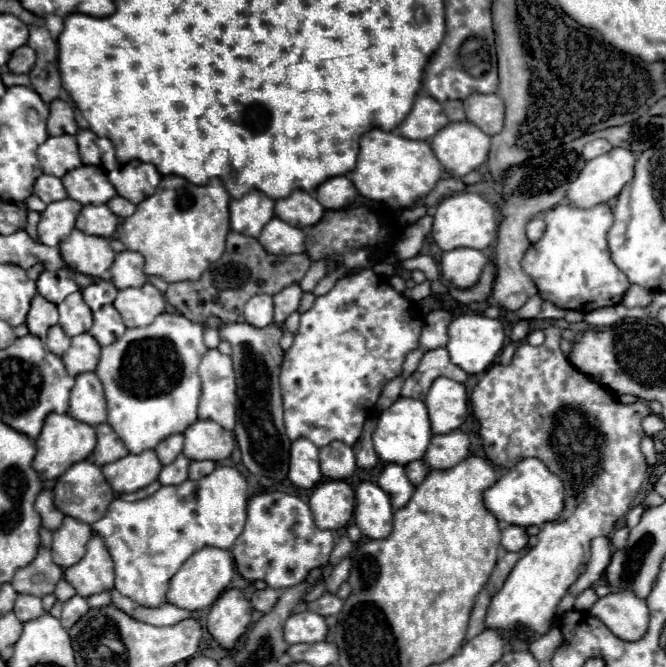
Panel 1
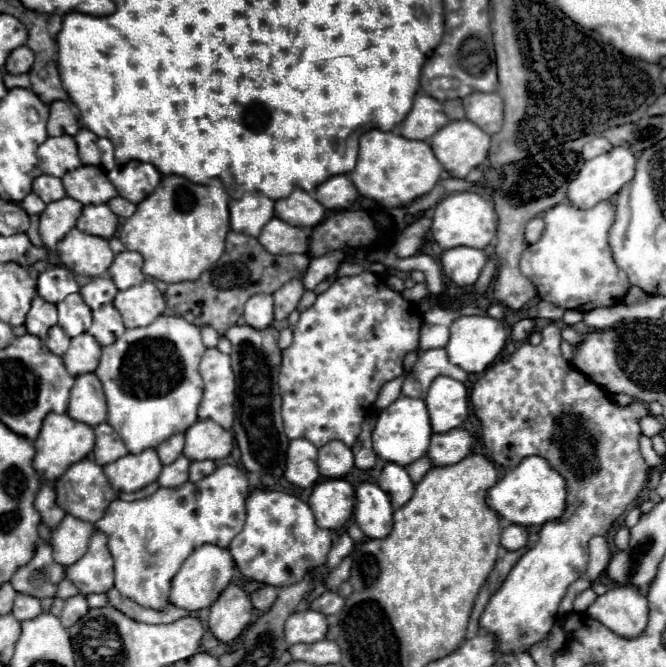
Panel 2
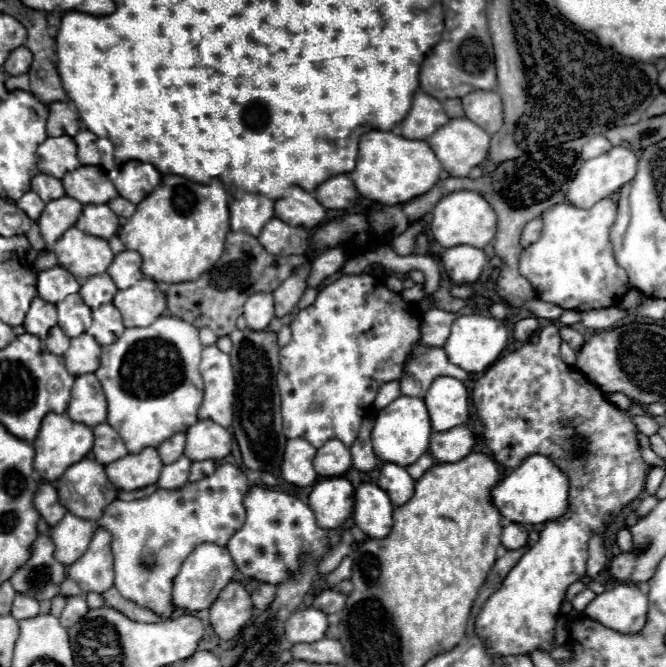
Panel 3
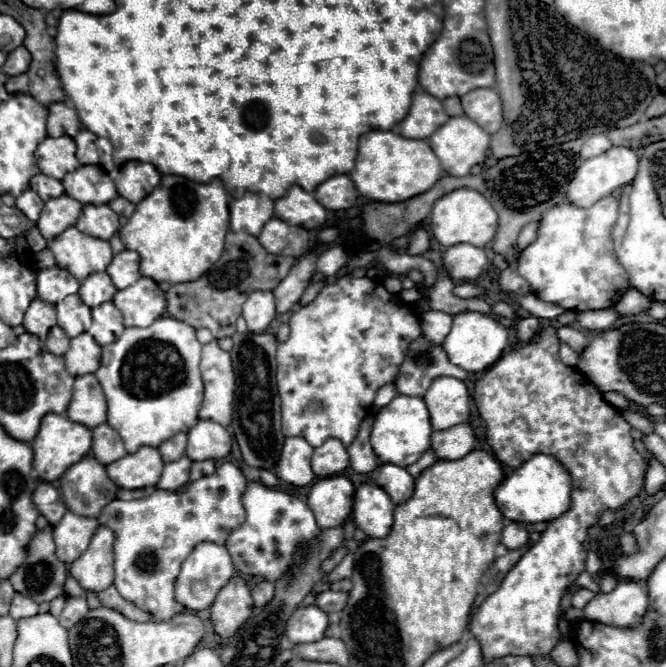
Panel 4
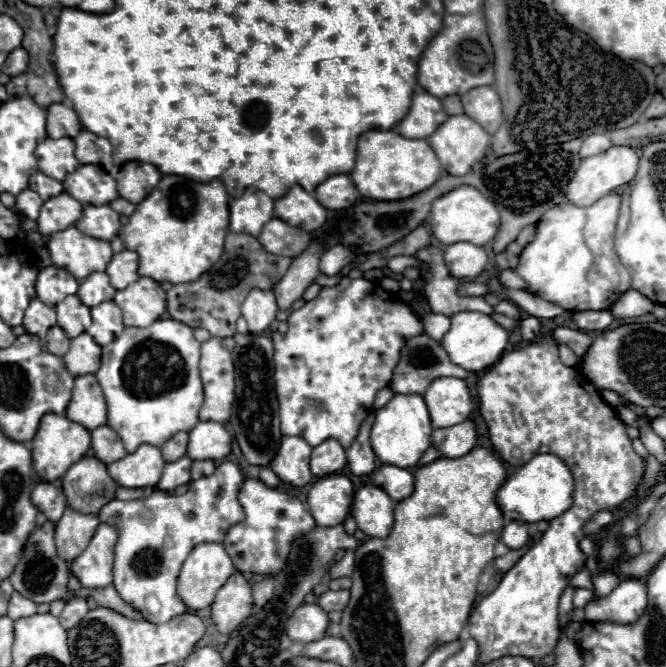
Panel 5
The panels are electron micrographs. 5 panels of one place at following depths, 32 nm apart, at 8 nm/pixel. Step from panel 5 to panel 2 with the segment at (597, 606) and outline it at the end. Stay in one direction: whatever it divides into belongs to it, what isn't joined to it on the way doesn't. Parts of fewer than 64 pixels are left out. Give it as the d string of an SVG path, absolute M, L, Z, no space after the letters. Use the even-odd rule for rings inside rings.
M630 586L608 590L604 596L598 596L586 612L624 638L640 636L648 624L646 596Z

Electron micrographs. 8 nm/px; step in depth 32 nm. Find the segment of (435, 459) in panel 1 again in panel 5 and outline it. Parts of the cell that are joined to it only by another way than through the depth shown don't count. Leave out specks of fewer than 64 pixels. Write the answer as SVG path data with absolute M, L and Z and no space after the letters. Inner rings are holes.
M462 422L452 428L442 428L432 432L432 446L440 452L440 456L460 458L468 454L476 444L476 430L472 422Z

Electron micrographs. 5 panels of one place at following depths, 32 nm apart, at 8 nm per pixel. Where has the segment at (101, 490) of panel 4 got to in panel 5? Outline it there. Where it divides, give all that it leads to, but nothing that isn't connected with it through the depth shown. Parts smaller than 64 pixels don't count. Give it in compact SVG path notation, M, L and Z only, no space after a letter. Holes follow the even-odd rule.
M84 456L68 468L62 478L62 492L70 508L76 512L98 514L116 492L118 484L108 476L106 464L94 456Z

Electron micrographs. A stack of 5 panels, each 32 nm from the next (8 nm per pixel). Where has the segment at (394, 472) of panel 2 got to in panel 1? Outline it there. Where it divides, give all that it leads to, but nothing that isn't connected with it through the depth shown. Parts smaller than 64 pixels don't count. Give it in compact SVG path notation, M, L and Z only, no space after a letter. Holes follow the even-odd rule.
M388 464L378 478L378 484L384 488L384 492L388 492L394 510L404 508L404 504L408 504L414 494L414 486L408 482L404 468L398 464Z

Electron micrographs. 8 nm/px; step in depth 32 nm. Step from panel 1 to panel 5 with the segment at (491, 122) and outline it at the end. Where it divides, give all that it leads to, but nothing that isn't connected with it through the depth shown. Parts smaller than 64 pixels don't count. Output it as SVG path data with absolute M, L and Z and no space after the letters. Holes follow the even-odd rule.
M482 86L462 96L462 106L488 134L494 134L502 124L502 102L492 86Z

